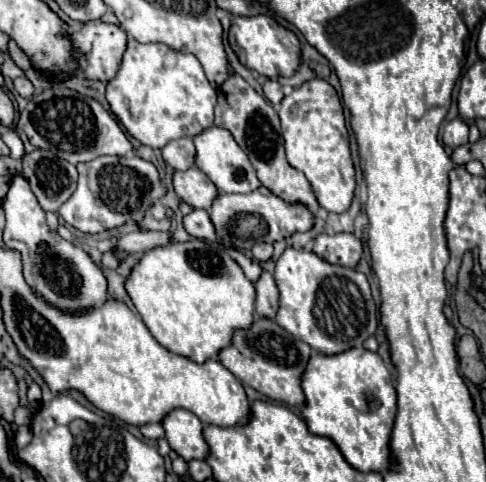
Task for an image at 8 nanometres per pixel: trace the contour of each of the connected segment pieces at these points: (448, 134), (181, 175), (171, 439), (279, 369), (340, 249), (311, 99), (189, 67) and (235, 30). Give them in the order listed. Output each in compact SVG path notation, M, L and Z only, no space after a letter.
M456 118L452 122L446 122L444 132L442 132L442 140L450 148L458 148L462 144L468 144L468 126L466 126L466 122L460 120L460 118Z
M190 168L186 172L176 172L174 174L174 190L192 208L202 208L210 210L212 202L220 194L216 184L200 170L200 168Z
M176 410L170 412L164 422L162 422L164 430L166 430L166 438L170 448L184 458L186 462L190 460L206 460L210 454L210 446L206 444L202 430L204 424L188 410Z
M254 316L250 328L240 328L234 332L230 346L218 352L220 364L224 364L240 382L252 386L254 390L262 392L264 396L290 404L302 406L304 394L300 388L300 374L304 372L304 364L312 356L312 348L292 334L284 332L272 318Z
M320 234L314 242L314 254L326 262L356 268L362 258L362 240L354 234Z
M314 78L290 96L284 96L278 108L288 162L302 170L316 194L316 200L328 212L346 212L354 198L354 164L350 158L348 130L342 104L336 90L320 78Z
M130 38L122 58L122 66L106 86L106 98L128 134L154 150L162 150L168 142L184 136L198 136L214 124L216 90L208 84L202 64L196 60L196 56L176 52L164 44L140 44Z
M266 14L252 16L252 18L236 16L230 28L230 34L236 38L238 46L244 50L246 66L258 72L260 76L266 76L266 78L292 76L302 62L302 48L296 34L284 28L282 24L278 24L272 16L266 16Z

